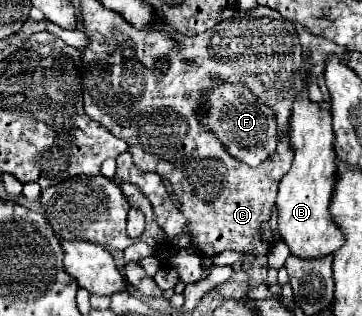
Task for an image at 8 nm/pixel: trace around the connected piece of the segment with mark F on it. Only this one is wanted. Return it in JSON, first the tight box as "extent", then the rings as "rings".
{"extent":[202,77,278,167],"rings":[[[212,77],[214,87],[210,87],[210,93],[206,93],[206,117],[202,117],[202,125],[210,129],[222,145],[226,145],[226,151],[232,157],[238,157],[238,161],[248,163],[250,167],[258,167],[270,153],[274,153],[274,147],[278,147],[278,125],[274,121],[274,111],[268,105],[260,105],[254,97],[254,93],[246,85],[226,83],[220,77]]]}

